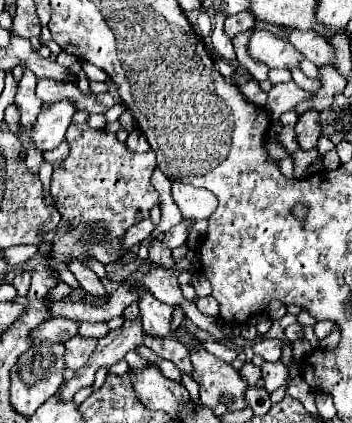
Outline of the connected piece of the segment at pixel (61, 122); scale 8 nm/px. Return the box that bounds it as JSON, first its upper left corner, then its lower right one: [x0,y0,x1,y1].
[16,100,76,160]

